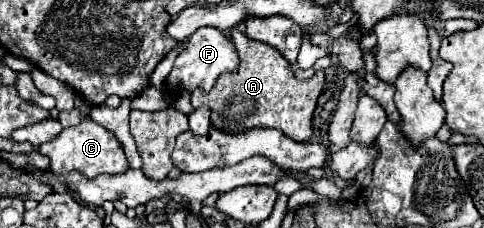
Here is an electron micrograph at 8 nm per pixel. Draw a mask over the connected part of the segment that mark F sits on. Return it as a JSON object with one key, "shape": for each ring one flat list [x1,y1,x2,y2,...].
{"shape":[[204,26,204,28,198,28,198,32,194,32,190,36,186,50,178,54,174,68,170,70,170,74,166,78,166,86,168,86,170,94,194,92,196,88,210,92,216,78,222,72,232,72,236,68,238,68,238,52,234,48,234,42,226,34,222,34,218,28]]}

